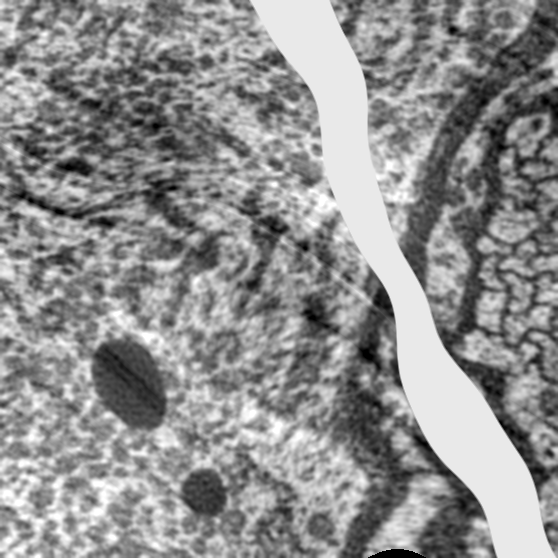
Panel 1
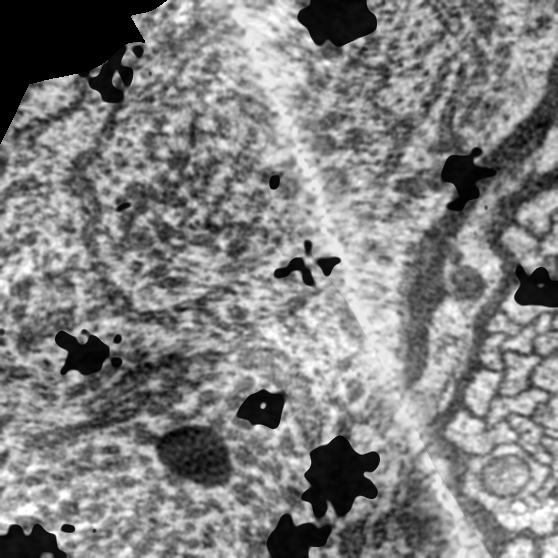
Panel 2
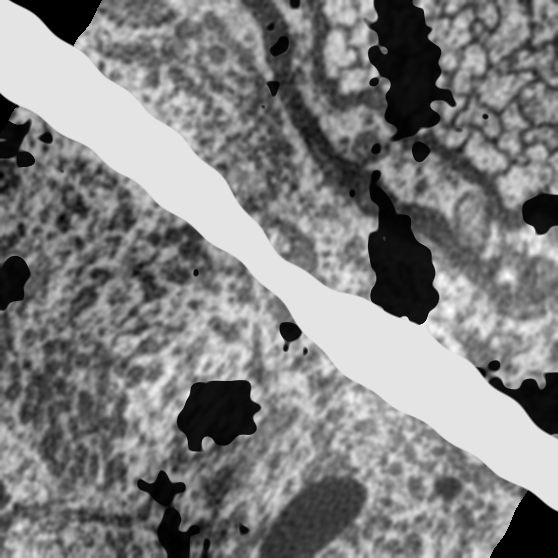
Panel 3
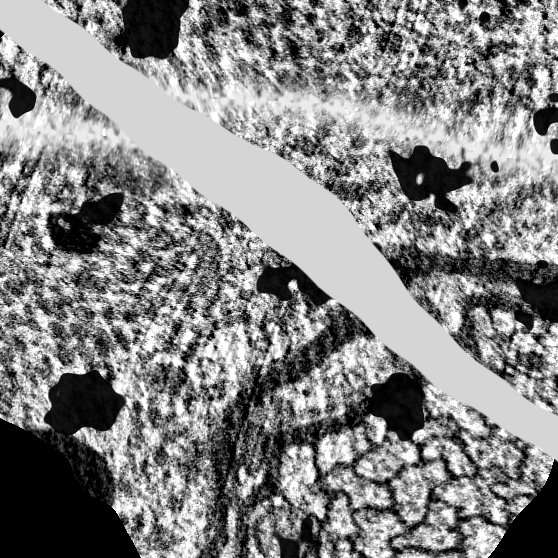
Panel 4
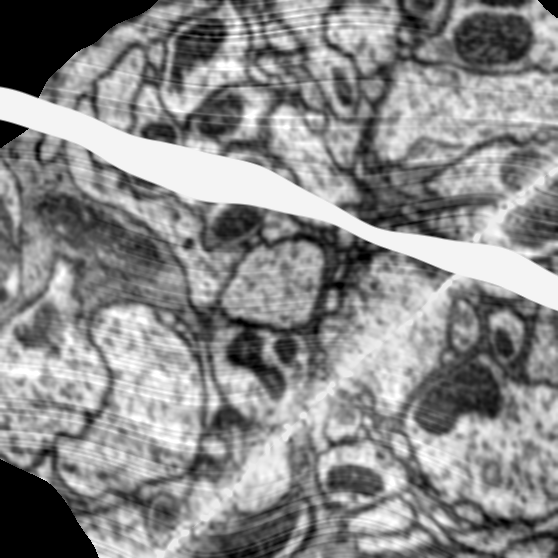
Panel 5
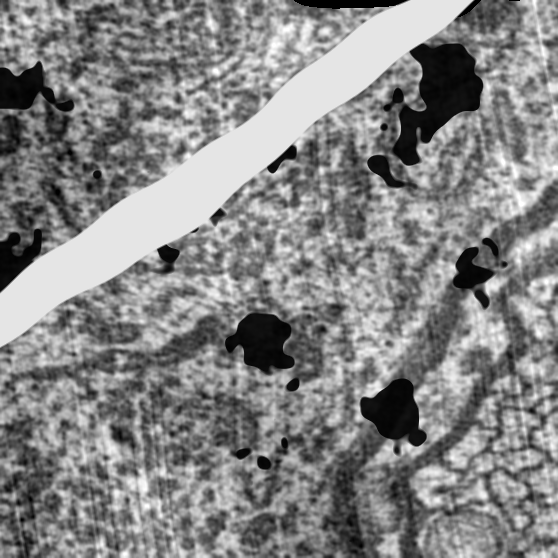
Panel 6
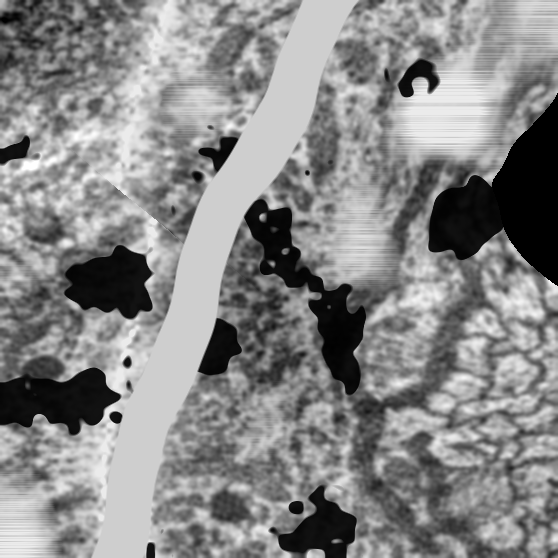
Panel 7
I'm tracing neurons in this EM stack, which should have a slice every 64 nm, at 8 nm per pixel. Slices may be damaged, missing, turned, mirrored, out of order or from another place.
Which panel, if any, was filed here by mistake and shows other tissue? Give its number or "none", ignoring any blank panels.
5

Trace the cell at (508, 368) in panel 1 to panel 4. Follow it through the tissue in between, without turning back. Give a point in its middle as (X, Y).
(296, 471)

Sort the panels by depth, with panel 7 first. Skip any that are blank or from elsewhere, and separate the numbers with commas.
7, 6, 4, 2, 3, 1

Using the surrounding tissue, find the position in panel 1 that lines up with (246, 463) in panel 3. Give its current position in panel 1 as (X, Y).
(181, 266)

